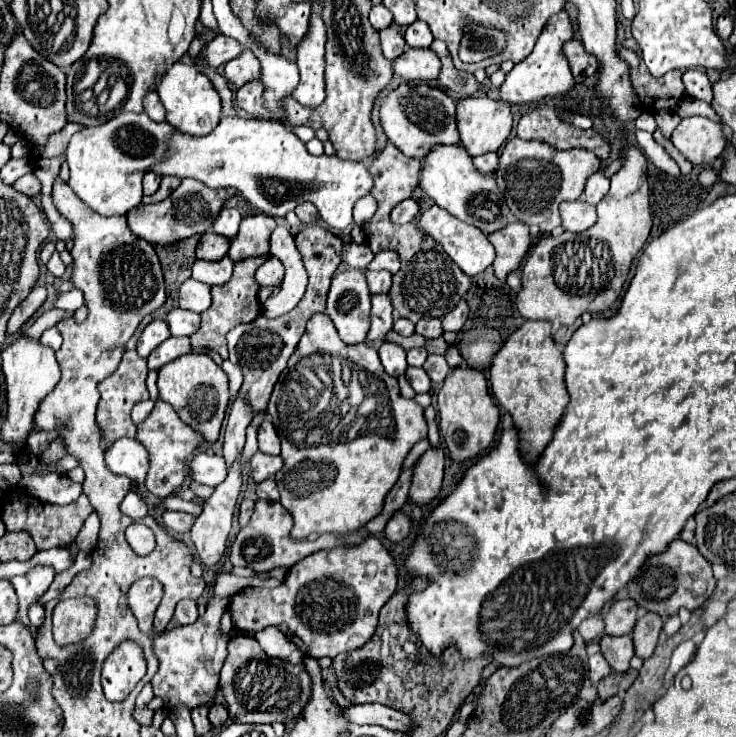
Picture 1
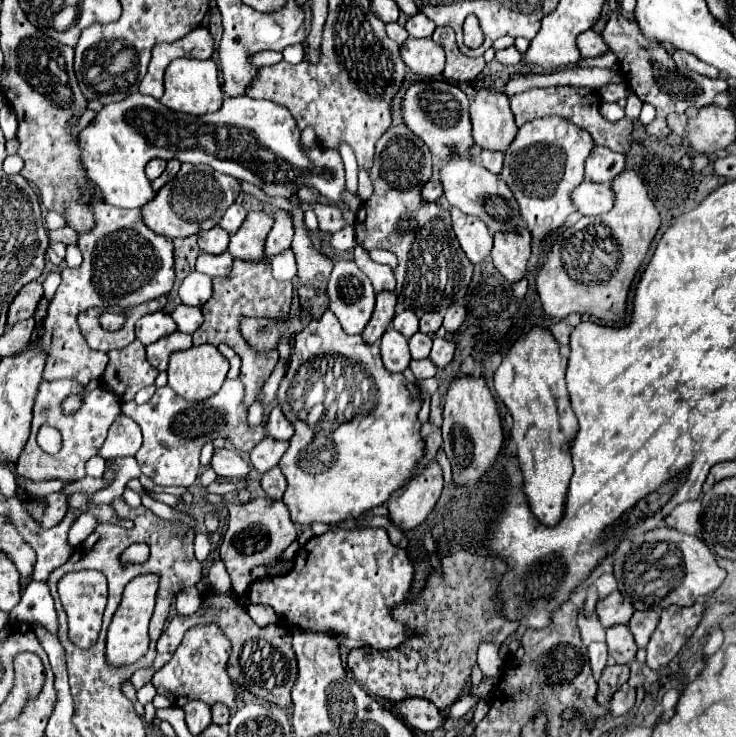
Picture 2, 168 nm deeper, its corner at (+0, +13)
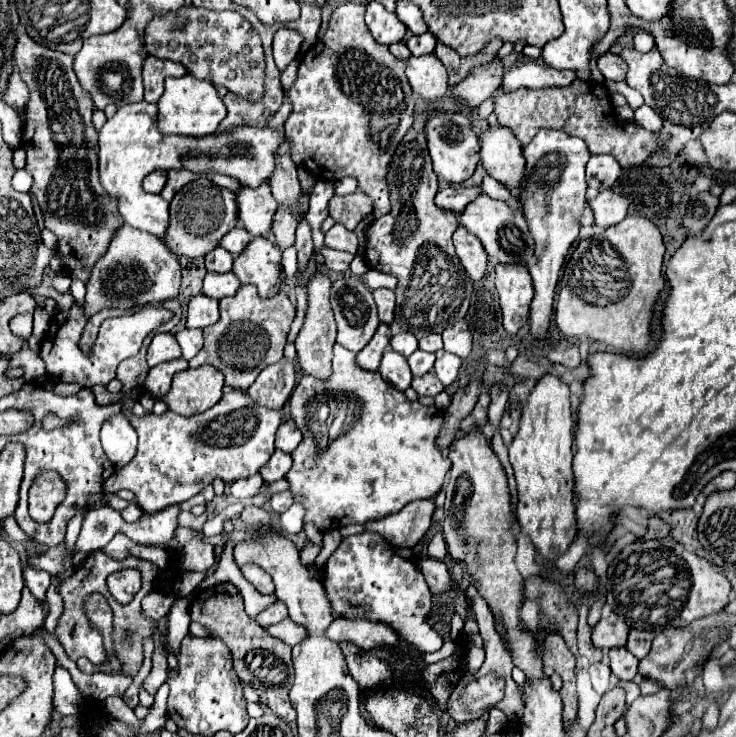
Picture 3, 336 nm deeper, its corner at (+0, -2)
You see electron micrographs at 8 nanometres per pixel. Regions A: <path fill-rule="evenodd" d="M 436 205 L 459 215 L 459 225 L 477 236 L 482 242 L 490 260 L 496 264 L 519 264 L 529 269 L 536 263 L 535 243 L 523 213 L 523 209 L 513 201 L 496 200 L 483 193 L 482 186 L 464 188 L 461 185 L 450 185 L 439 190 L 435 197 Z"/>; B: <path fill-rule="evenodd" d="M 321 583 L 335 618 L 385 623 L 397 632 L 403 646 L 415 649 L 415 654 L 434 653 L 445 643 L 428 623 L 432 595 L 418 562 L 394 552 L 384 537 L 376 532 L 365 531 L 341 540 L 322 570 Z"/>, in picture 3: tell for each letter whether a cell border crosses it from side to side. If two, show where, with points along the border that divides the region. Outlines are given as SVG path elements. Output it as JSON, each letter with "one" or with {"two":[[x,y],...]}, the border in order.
{"A":{"two":[[482,193],[470,203],[459,215]]},"B":"one"}

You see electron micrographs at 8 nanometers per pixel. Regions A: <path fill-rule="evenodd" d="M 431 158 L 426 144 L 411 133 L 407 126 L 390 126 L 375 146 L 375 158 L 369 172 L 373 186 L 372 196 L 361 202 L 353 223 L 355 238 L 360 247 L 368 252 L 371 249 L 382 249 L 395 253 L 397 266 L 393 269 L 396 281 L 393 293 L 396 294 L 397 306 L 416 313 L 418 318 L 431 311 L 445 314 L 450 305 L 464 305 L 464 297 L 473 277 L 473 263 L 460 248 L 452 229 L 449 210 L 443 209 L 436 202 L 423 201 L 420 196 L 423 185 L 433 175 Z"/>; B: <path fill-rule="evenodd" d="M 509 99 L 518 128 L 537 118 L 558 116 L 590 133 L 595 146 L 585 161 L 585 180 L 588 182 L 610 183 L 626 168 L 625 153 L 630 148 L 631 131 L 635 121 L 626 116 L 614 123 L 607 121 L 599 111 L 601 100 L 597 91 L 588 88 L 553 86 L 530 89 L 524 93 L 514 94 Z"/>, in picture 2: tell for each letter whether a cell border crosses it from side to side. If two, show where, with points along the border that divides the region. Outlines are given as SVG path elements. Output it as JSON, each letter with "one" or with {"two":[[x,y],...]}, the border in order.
{"A":"one","B":{"two":[[595,146],[606,146],[611,150],[624,154]]}}

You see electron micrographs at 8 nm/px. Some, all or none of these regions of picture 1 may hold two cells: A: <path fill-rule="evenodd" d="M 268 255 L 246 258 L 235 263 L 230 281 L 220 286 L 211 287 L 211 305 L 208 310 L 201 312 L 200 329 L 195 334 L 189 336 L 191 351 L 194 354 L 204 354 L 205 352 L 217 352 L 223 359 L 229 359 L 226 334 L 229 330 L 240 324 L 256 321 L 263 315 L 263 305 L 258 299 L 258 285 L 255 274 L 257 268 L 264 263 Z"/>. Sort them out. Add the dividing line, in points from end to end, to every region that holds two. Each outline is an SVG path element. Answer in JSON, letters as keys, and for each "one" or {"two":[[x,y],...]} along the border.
{"A":"one"}

